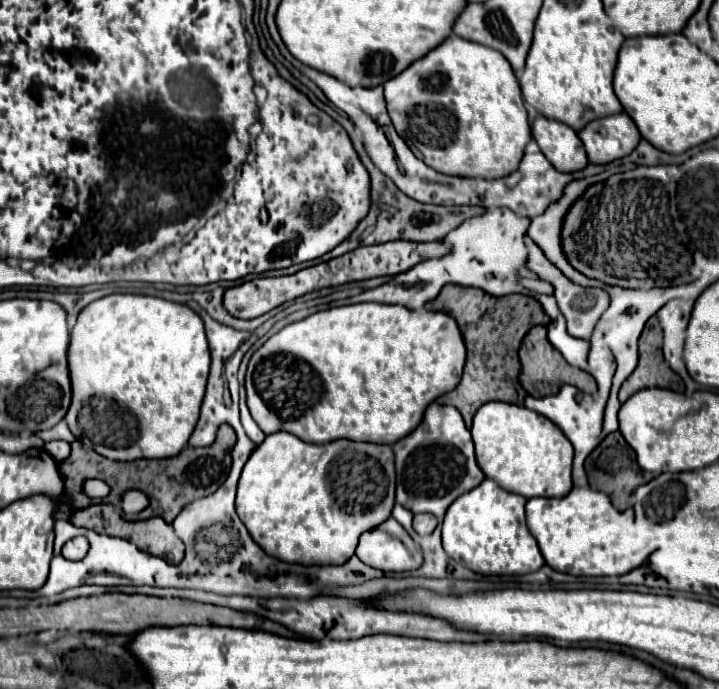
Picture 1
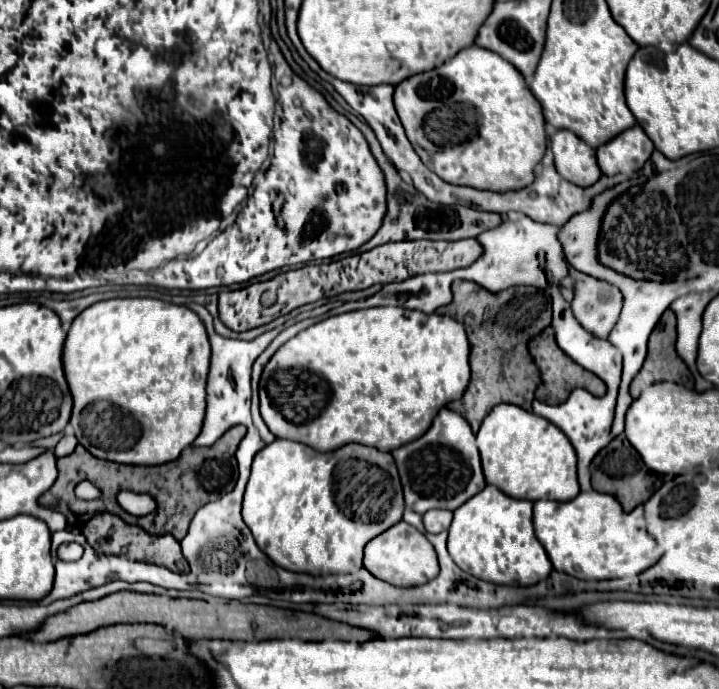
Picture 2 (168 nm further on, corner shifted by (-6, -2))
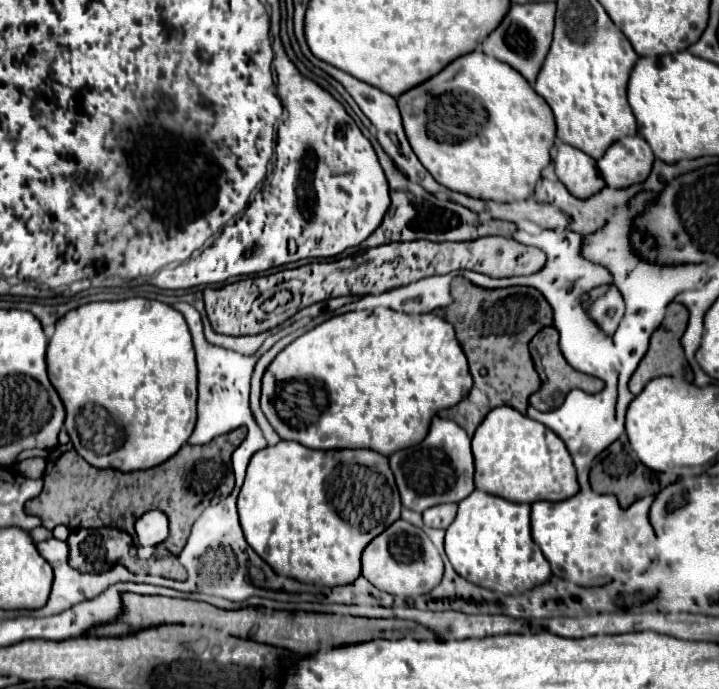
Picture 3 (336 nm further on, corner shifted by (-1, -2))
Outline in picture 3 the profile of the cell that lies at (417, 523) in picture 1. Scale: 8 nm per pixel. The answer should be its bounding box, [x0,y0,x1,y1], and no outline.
[422,504,458,528]

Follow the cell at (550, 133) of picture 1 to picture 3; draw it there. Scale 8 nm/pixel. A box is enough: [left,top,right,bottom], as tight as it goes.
[554,142,606,200]

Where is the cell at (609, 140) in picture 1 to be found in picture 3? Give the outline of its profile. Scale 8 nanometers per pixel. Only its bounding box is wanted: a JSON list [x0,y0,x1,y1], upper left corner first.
[598,136,654,188]

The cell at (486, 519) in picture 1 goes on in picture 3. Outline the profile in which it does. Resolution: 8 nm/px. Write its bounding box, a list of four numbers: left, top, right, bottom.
[446,490,552,594]

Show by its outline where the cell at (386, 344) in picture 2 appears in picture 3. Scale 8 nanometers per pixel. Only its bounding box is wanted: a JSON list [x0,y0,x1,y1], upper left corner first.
[262,308,472,456]

